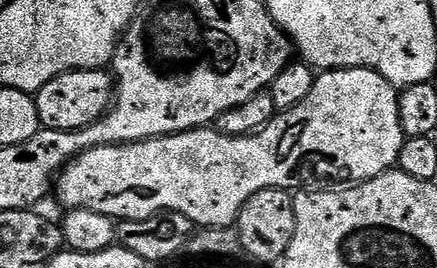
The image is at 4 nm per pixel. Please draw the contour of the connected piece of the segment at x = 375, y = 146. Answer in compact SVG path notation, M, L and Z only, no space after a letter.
M346 67L339 71L325 71L317 74L314 89L310 89L310 93L306 93L306 101L294 105L289 111L277 113L266 126L260 128L259 131L255 131L253 135L224 135L221 131L207 126L195 127L192 131L183 131L177 135L163 135L157 139L143 139L137 143L114 143L110 147L91 147L89 151L83 151L75 159L71 159L64 166L64 170L56 176L54 195L60 198L61 205L68 211L90 209L94 213L102 213L106 217L117 221L149 219L151 215L159 215L161 211L173 211L174 213L182 213L182 217L186 217L200 229L206 227L230 227L235 224L242 205L246 205L246 201L250 201L250 197L254 197L254 193L262 193L262 189L274 189L275 187L304 189L309 185L324 184L355 185L393 170L400 162L400 150L406 138L400 124L399 104L400 97L397 88L370 69Z

